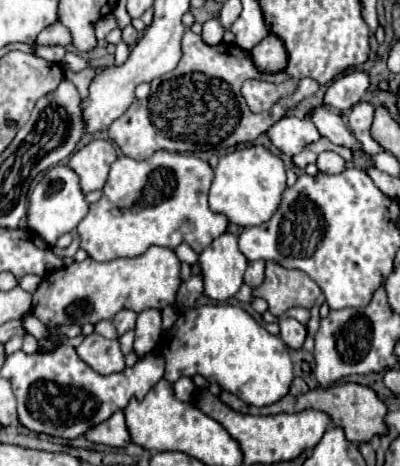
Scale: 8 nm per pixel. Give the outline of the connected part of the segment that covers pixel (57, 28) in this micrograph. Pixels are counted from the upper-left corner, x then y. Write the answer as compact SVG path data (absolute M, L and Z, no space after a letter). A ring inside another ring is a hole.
M56 22L56 24L44 28L38 34L36 44L40 44L40 46L54 46L54 44L58 44L58 46L70 46L72 44L72 34L68 34L68 28L64 24Z

